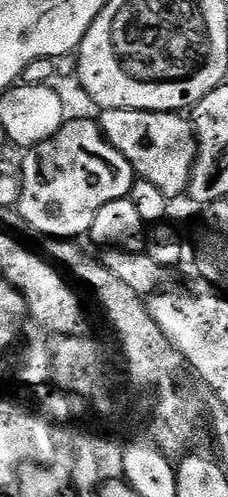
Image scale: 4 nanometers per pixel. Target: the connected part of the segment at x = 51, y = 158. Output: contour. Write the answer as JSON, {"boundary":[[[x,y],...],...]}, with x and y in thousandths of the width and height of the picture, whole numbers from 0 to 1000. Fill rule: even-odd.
{"boundary":[[[285,241],[241,272],[140,294],[101,314],[79,437],[175,469],[180,479],[364,479],[412,449],[412,433],[430,433],[465,408],[579,386],[588,350],[570,328],[465,282],[417,241]]]}

